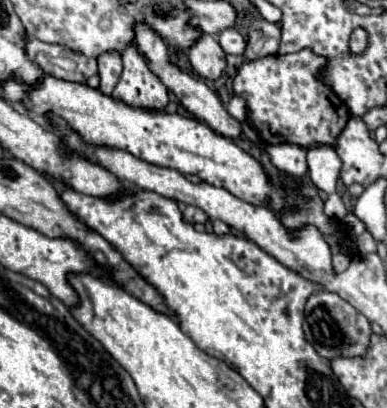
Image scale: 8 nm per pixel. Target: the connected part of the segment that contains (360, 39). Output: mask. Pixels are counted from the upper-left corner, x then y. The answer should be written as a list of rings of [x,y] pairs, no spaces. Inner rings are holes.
[[[361,27],[353,29],[349,49],[351,49],[353,55],[359,55],[359,53],[363,53],[367,49],[367,31],[365,29],[361,29]]]

